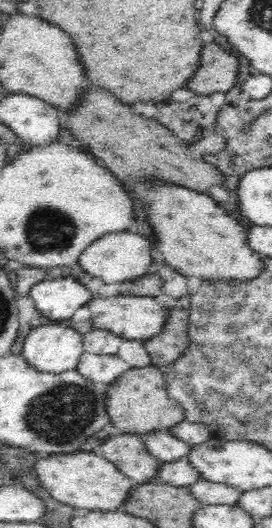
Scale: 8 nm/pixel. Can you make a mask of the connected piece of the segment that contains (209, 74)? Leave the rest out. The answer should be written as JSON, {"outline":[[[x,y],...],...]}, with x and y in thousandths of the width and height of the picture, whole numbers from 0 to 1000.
{"outline":[[[790,78],[746,87],[739,125],[688,159],[688,169],[724,180],[776,180],[790,174],[835,176],[871,155],[879,114],[835,102],[813,85]]]}

